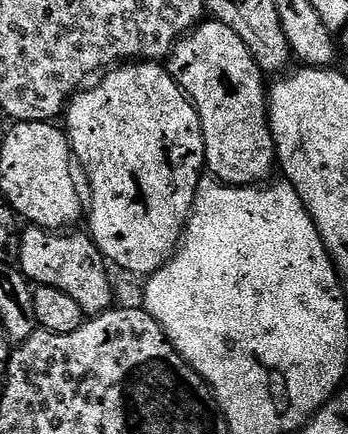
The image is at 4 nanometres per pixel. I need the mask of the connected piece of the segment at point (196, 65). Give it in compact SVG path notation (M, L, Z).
M208 19L191 30L186 39L177 41L170 54L171 61L172 78L180 84L200 116L207 172L217 181L237 187L256 187L267 182L272 169L274 173L276 161L276 144L272 142L270 128L270 97L266 85L264 89L265 74L250 55L246 43L242 43L242 39L238 39L235 31L223 21Z

